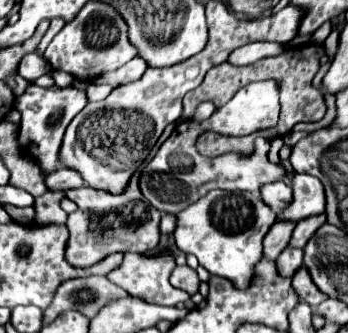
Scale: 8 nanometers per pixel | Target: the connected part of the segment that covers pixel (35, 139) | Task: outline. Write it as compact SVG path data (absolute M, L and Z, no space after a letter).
M31 85L23 95L37 95L37 99L33 97L25 97L21 101L21 111L25 111L25 119L23 119L23 127L21 127L21 133L17 137L17 143L19 143L19 149L31 157L31 159L37 159L43 175L51 175L57 171L59 167L59 161L57 161L57 153L61 149L61 141L63 141L63 135L65 135L65 129L67 125L71 123L71 119L89 103L86 93L83 90L76 89L73 86L57 87L53 85L51 91L43 91L43 87L39 85Z

